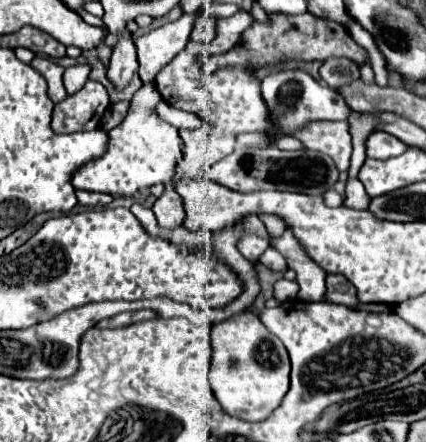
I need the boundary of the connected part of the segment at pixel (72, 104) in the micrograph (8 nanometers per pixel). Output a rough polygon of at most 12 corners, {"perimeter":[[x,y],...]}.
{"perimeter":[[87,81],[55,105],[57,133],[97,129],[109,107],[107,89]]}

